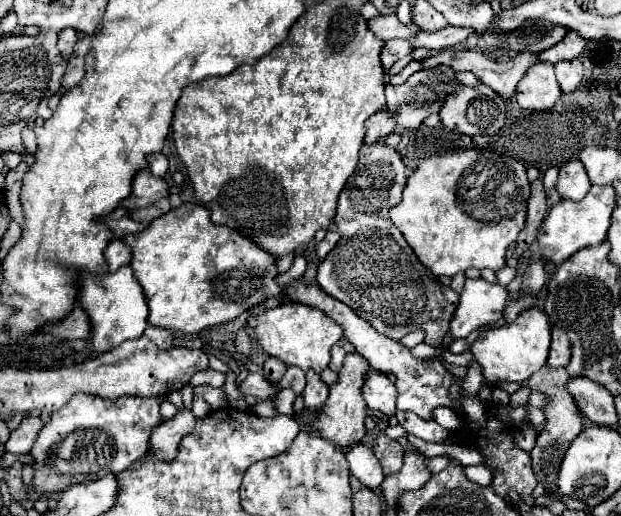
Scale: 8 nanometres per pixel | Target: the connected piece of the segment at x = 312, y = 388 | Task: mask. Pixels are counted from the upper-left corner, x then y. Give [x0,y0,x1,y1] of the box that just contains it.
[303,370,329,412]

